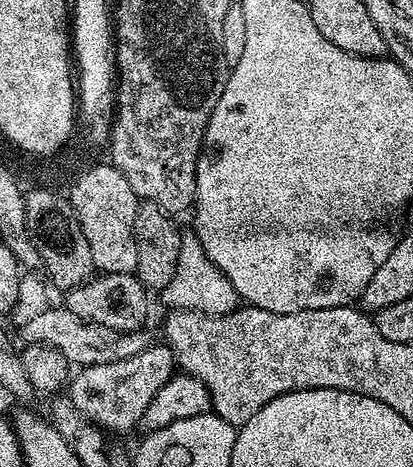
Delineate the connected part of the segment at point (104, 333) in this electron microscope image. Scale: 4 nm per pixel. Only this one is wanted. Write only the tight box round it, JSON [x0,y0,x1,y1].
[19,307,147,367]

